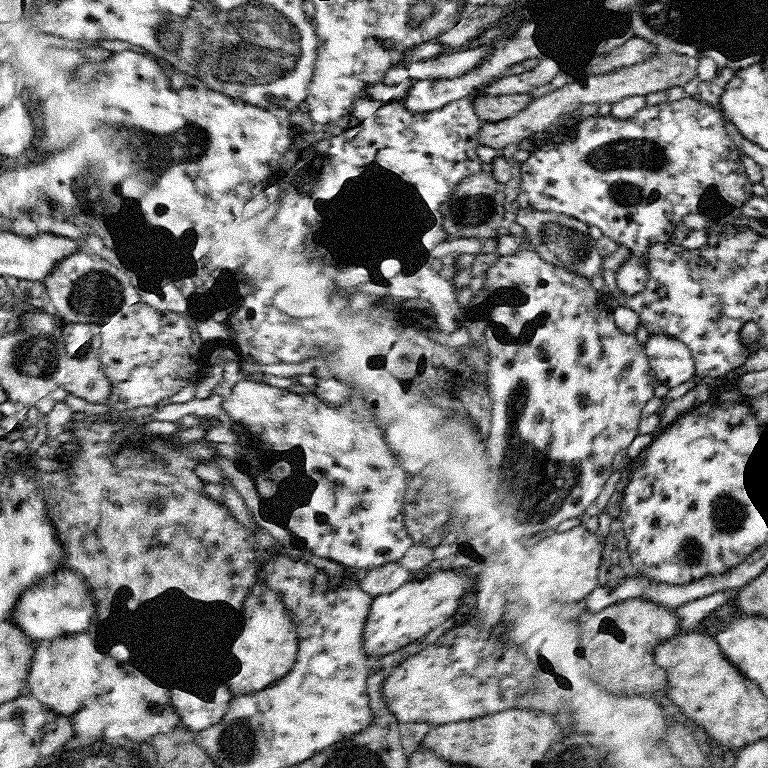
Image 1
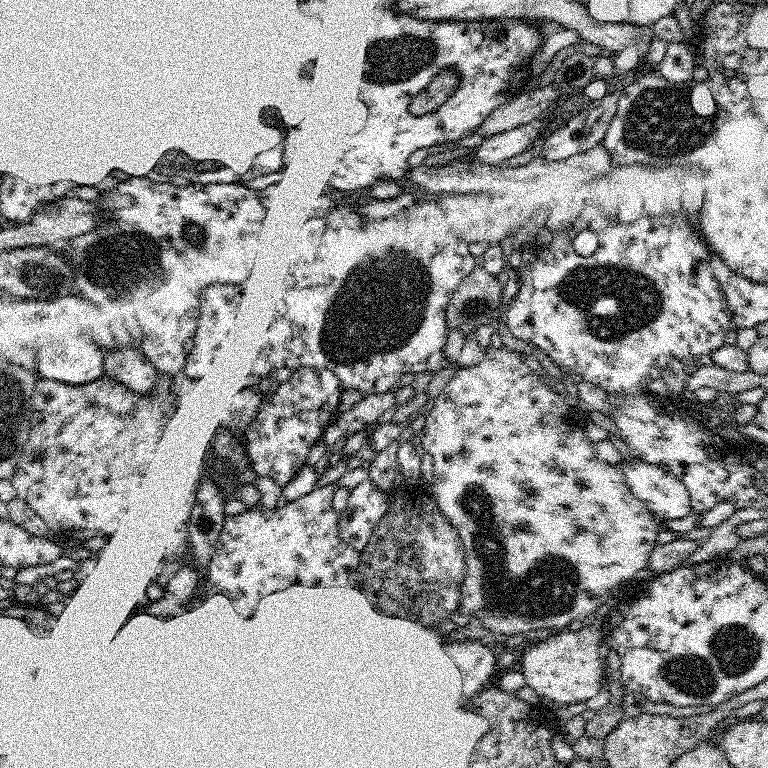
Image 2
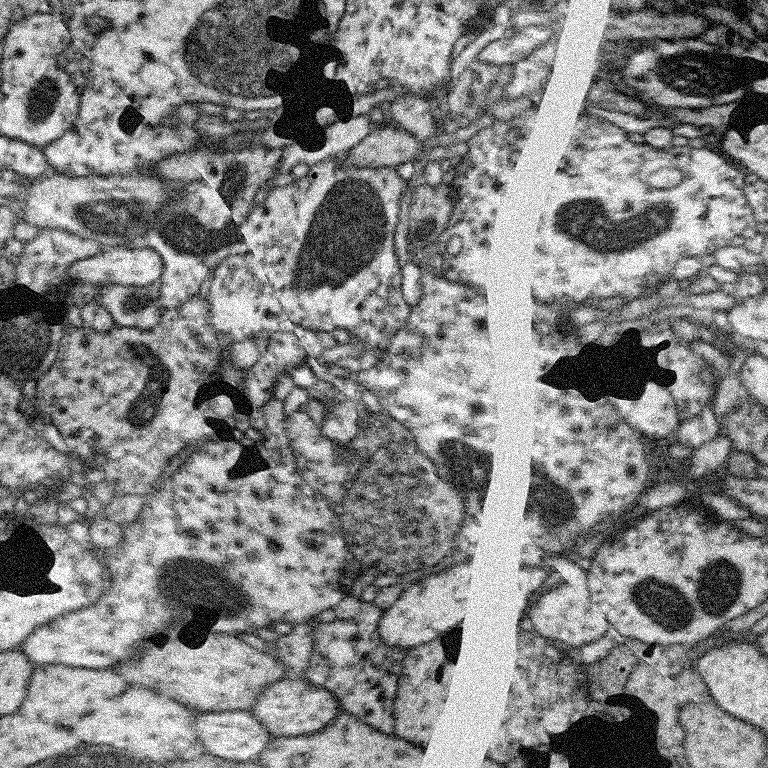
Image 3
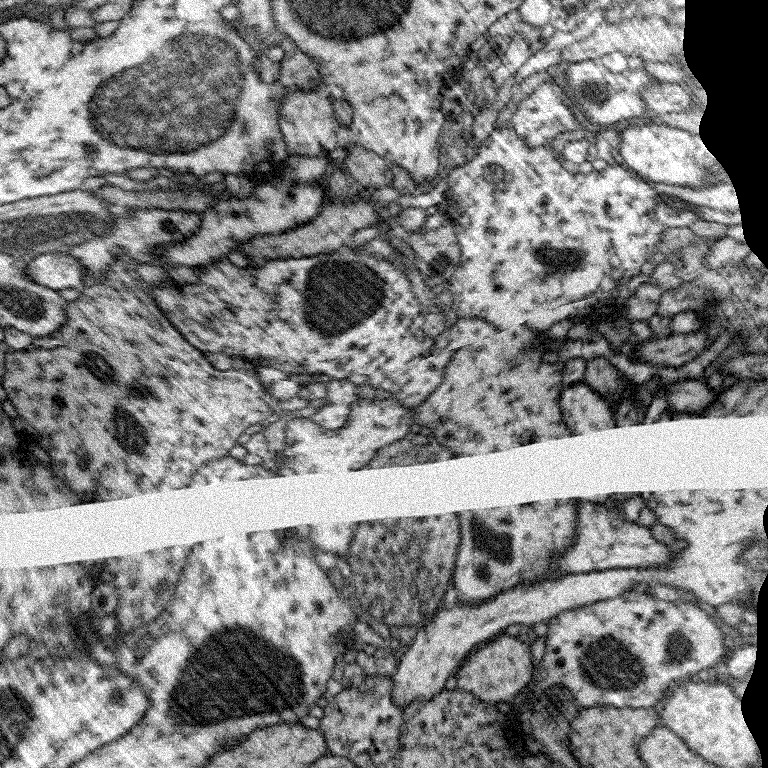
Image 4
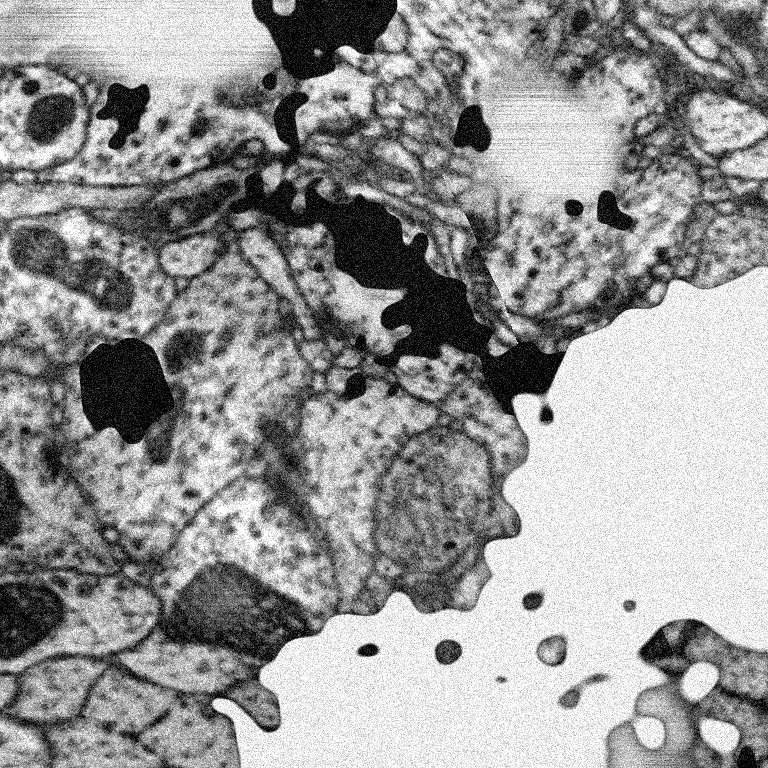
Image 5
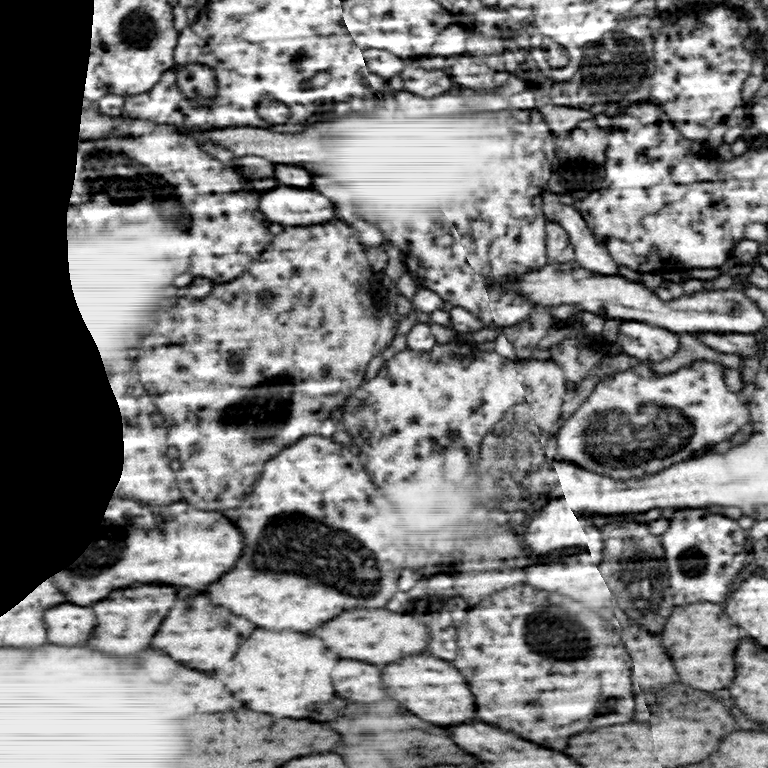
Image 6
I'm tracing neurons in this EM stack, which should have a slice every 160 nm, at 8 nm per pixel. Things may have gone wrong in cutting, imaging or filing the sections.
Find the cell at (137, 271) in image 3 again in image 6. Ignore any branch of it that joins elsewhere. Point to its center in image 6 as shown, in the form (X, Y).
(284, 204)

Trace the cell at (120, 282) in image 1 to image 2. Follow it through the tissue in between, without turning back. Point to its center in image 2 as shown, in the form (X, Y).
(80, 362)

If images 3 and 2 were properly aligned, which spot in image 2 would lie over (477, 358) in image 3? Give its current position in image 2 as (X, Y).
(522, 424)

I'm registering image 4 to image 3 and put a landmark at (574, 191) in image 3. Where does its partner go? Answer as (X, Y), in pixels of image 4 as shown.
(521, 215)

